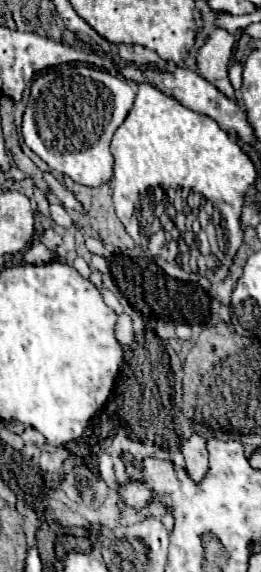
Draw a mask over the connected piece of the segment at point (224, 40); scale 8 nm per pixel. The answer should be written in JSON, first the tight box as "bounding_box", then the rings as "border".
{"bounding_box":[198,28,236,100],"border":[[[216,28],[212,36],[204,42],[204,46],[198,50],[198,68],[200,74],[214,84],[224,96],[230,100],[236,100],[236,92],[228,80],[228,62],[232,56],[234,36],[228,30]]]}

